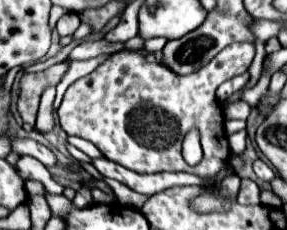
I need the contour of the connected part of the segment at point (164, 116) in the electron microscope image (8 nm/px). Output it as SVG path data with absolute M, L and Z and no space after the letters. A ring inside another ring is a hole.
M231 44L223 48L205 68L199 68L197 74L189 76L179 76L173 74L169 68L161 66L159 62L145 62L145 56L141 56L135 50L123 50L115 52L109 60L105 60L97 70L93 70L89 76L79 78L75 84L71 84L63 96L63 102L57 110L61 128L69 136L79 136L89 142L93 142L105 158L133 170L139 174L157 174L157 172L189 172L199 178L203 178L203 188L205 192L197 198L191 200L191 208L195 212L219 212L219 210L229 210L231 202L225 200L223 196L217 196L221 182L215 180L221 170L227 168L227 158L229 158L229 142L225 134L225 116L219 100L215 98L215 90L225 82L231 80L233 76L245 74L253 62L255 56L255 46L253 44ZM197 128L201 132L201 144L203 144L203 160L197 166L189 166L183 156L181 156L181 142L183 136L191 130Z

